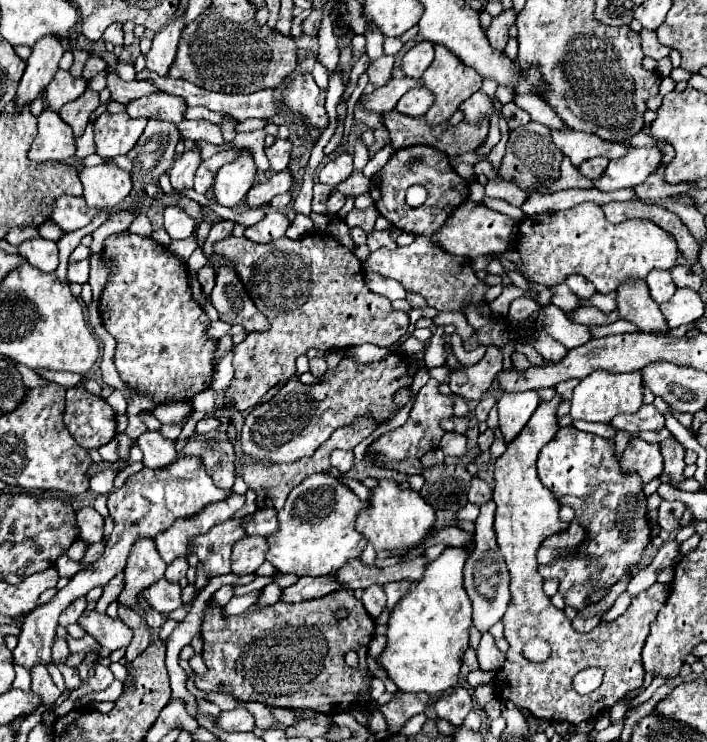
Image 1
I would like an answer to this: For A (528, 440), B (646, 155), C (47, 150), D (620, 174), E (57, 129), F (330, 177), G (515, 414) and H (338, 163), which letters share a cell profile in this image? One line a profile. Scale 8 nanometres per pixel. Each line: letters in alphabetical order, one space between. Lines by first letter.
A
B D
C E
F H
G

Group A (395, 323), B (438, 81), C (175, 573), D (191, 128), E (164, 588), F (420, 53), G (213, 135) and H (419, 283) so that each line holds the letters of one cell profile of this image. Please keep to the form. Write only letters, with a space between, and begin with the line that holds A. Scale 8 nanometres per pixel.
A
B
C
D G
E
F
H

